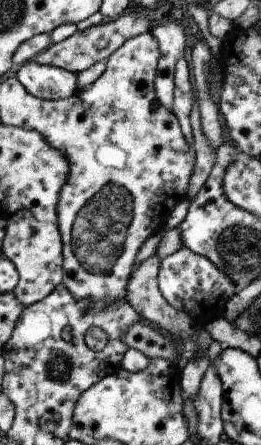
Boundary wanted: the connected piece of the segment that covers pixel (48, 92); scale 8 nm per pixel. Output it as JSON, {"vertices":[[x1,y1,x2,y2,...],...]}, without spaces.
{"vertices":[[30,61,16,73,18,80,36,98,51,101,67,99,78,92,78,74]]}

